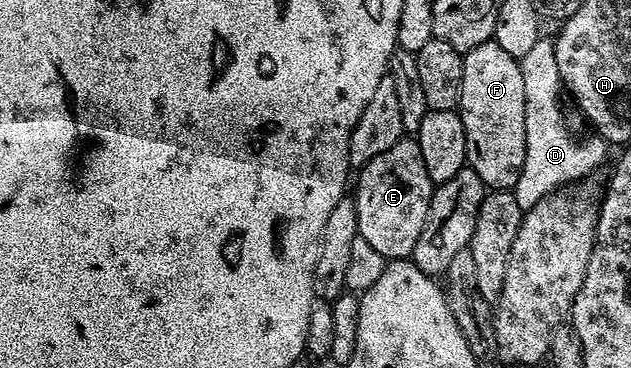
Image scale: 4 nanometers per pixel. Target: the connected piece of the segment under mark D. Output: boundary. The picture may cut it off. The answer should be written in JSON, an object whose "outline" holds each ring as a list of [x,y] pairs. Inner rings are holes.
{"outline":[[[543,36],[534,44],[530,50],[527,51],[527,56],[520,58],[521,71],[523,72],[523,100],[525,101],[525,155],[523,156],[523,168],[519,172],[519,180],[516,186],[513,187],[513,195],[515,200],[519,200],[522,211],[529,210],[535,204],[539,204],[539,200],[546,198],[548,194],[552,194],[562,188],[568,187],[570,184],[577,184],[580,178],[588,176],[592,170],[597,170],[605,162],[605,149],[607,149],[607,143],[604,138],[600,136],[592,136],[593,138],[585,138],[580,142],[575,135],[569,131],[569,126],[565,123],[565,114],[561,111],[561,94],[563,95],[563,87],[561,85],[561,77],[559,76],[559,64],[555,60],[555,48],[553,47],[553,38],[549,36]]]}

